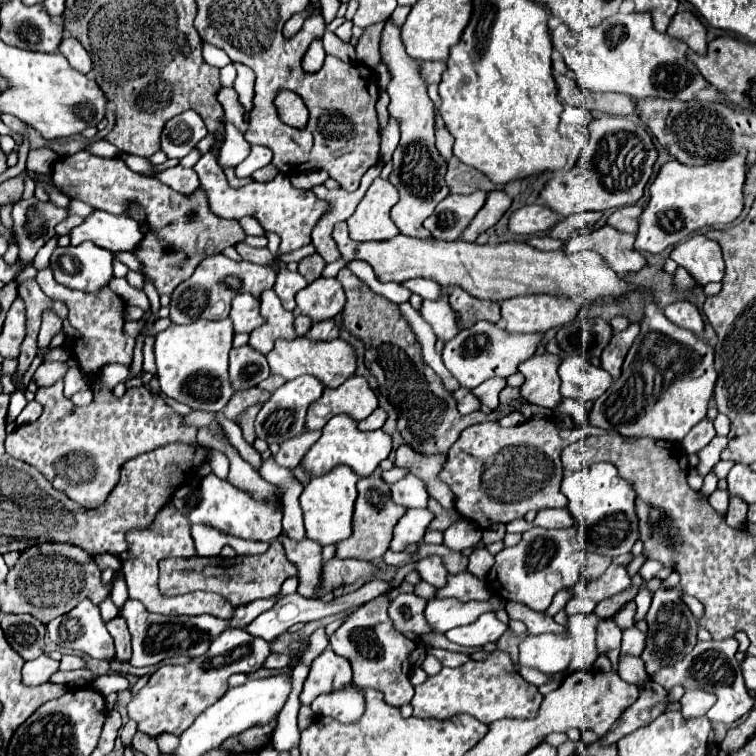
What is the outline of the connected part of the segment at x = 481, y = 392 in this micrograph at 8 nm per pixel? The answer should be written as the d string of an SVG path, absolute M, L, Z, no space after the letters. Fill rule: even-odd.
M492 377L492 379L488 379L488 381L484 381L482 385L478 385L472 393L484 403L484 405L488 405L490 409L496 409L498 407L498 395L500 395L500 391L506 387L506 379L502 379L502 377Z

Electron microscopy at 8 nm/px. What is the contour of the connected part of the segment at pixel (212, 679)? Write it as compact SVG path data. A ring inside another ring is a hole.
M226 629L210 643L206 659L192 657L186 665L162 665L128 703L128 717L138 723L138 731L150 737L162 733L182 735L206 707L214 705L228 691L230 675L260 669L268 655L268 643L250 637L244 629ZM238 649L242 653L236 653Z

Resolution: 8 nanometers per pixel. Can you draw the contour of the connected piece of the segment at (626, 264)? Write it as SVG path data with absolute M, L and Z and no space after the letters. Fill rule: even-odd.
M604 225L592 233L574 235L570 241L566 241L564 251L578 253L592 249L600 253L620 277L624 277L626 273L640 271L646 265L646 259L634 249L634 239L636 237L630 233L620 233L614 227Z

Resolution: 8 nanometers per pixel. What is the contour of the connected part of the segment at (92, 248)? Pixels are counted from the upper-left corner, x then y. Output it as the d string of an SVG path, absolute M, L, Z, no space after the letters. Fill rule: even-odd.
M86 241L86 243L78 245L78 247L72 247L72 245L70 245L70 247L66 247L66 249L56 249L56 251L54 251L52 261L50 261L50 269L52 269L52 273L54 273L54 279L56 279L58 283L70 287L70 289L98 291L100 287L108 285L108 281L112 279L112 253L106 251L106 249L102 249L102 247L98 247L98 245L94 245L92 241ZM56 255L60 255L60 257L62 257L62 255L64 255L64 257L70 257L74 269L52 269L52 267L56 267L56 265L52 265L52 263L56 263Z

